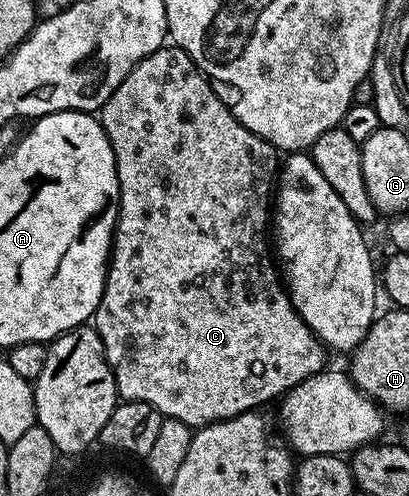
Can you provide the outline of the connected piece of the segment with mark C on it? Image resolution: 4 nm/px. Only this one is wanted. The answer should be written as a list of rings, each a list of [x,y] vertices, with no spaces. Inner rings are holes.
[[[177,46],[157,48],[152,54],[148,54],[148,58],[141,60],[134,71],[128,74],[128,78],[124,78],[124,82],[116,86],[112,98],[108,98],[108,102],[100,110],[100,119],[116,162],[118,225],[114,228],[114,242],[106,269],[106,288],[93,314],[92,326],[104,342],[104,354],[108,366],[114,372],[119,397],[123,401],[144,402],[164,418],[179,420],[192,430],[197,430],[208,424],[231,420],[233,416],[261,409],[261,404],[274,399],[277,401],[309,376],[323,371],[327,367],[327,349],[292,306],[290,294],[280,279],[280,272],[272,259],[272,248],[268,243],[272,189],[280,172],[280,156],[275,148],[264,138],[252,134],[252,130],[248,130],[232,115],[229,106],[214,93],[213,83],[194,64],[194,59]]]

